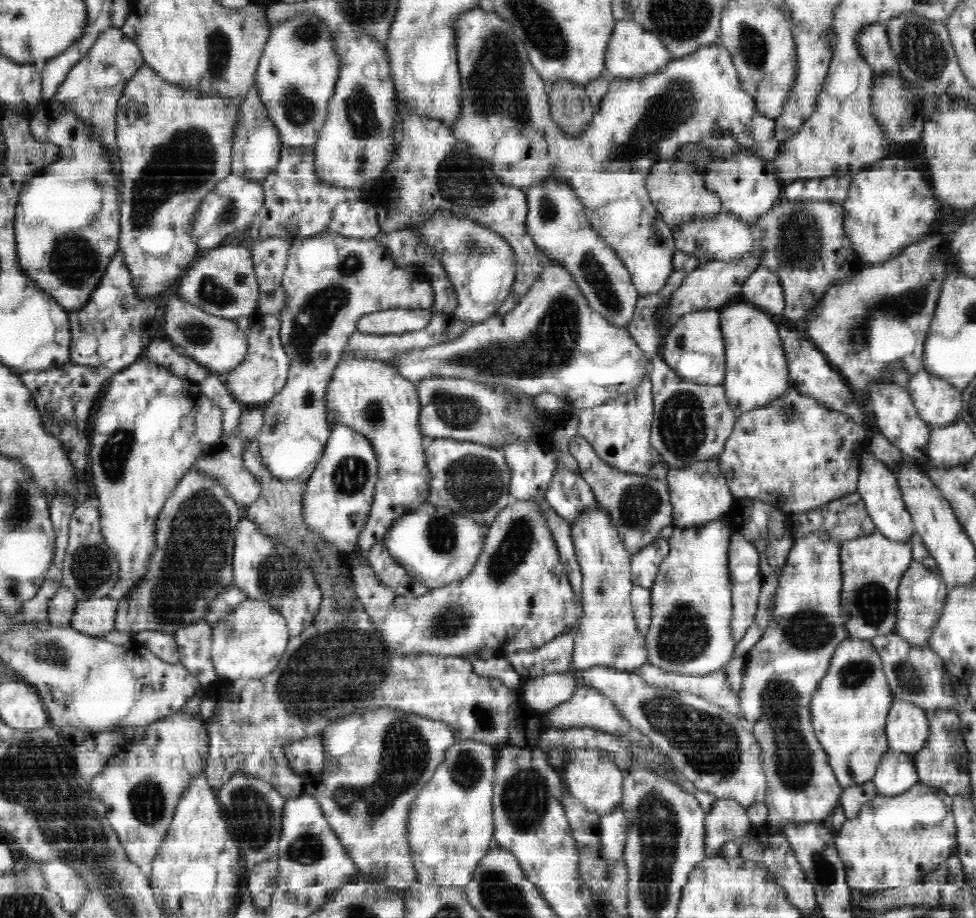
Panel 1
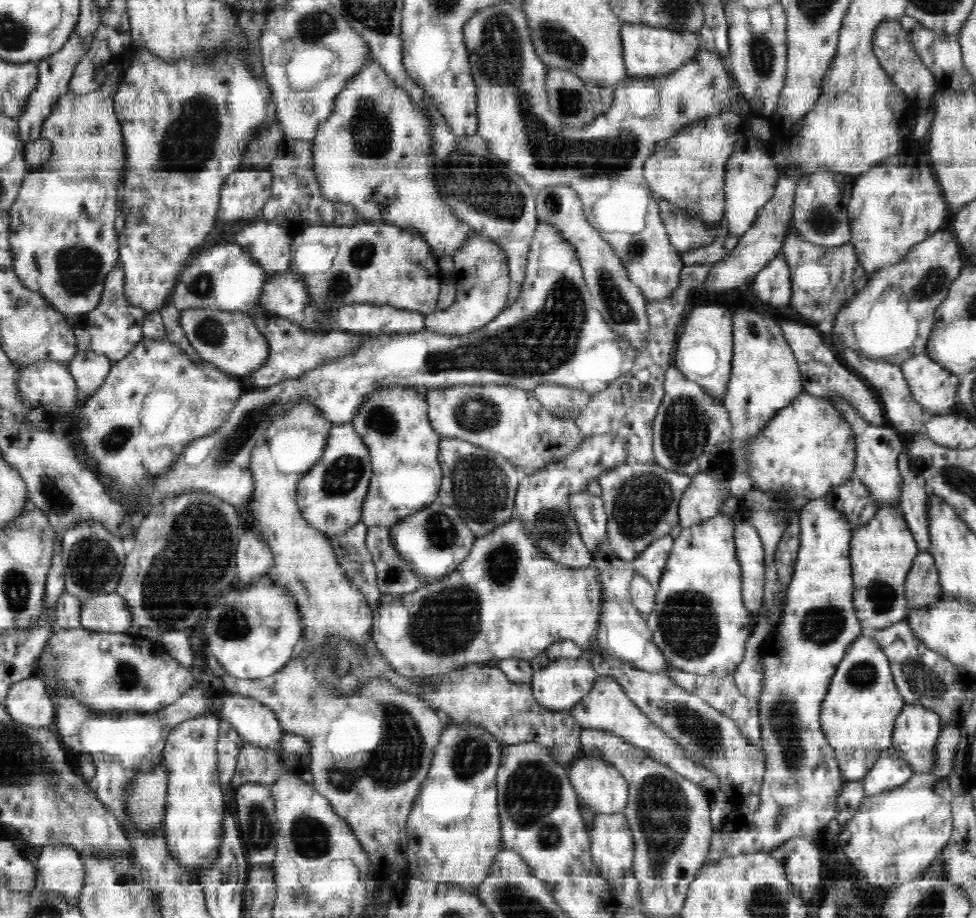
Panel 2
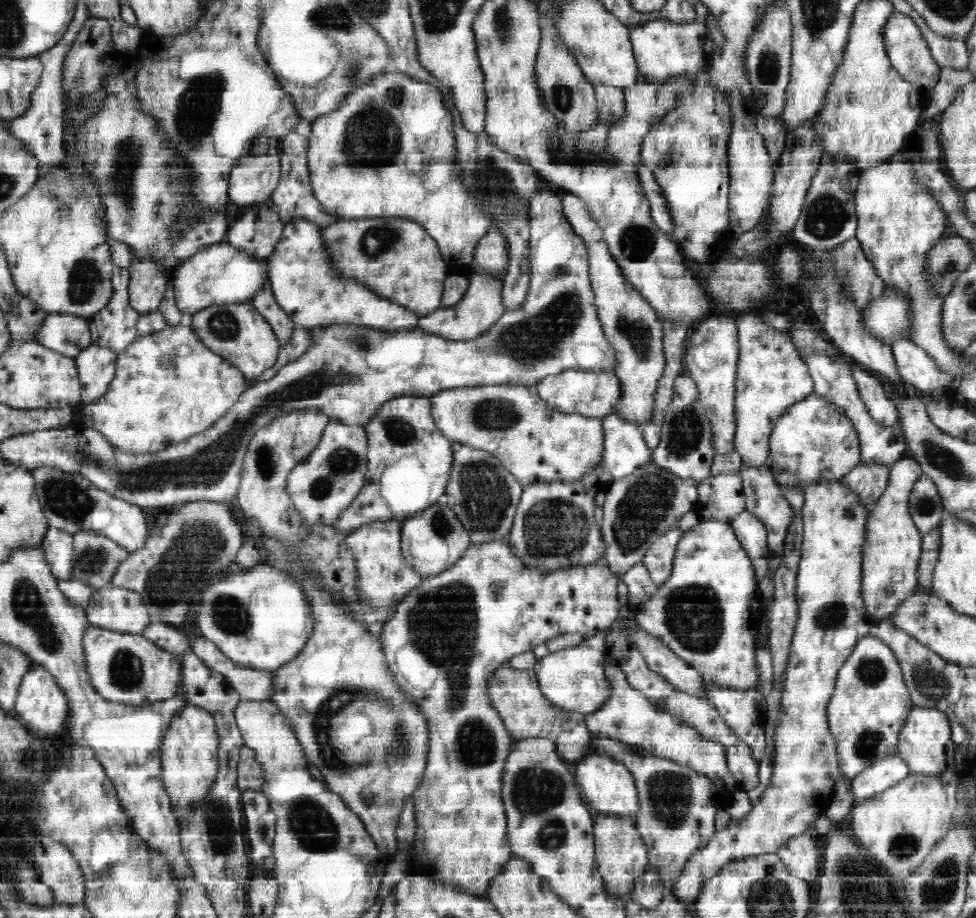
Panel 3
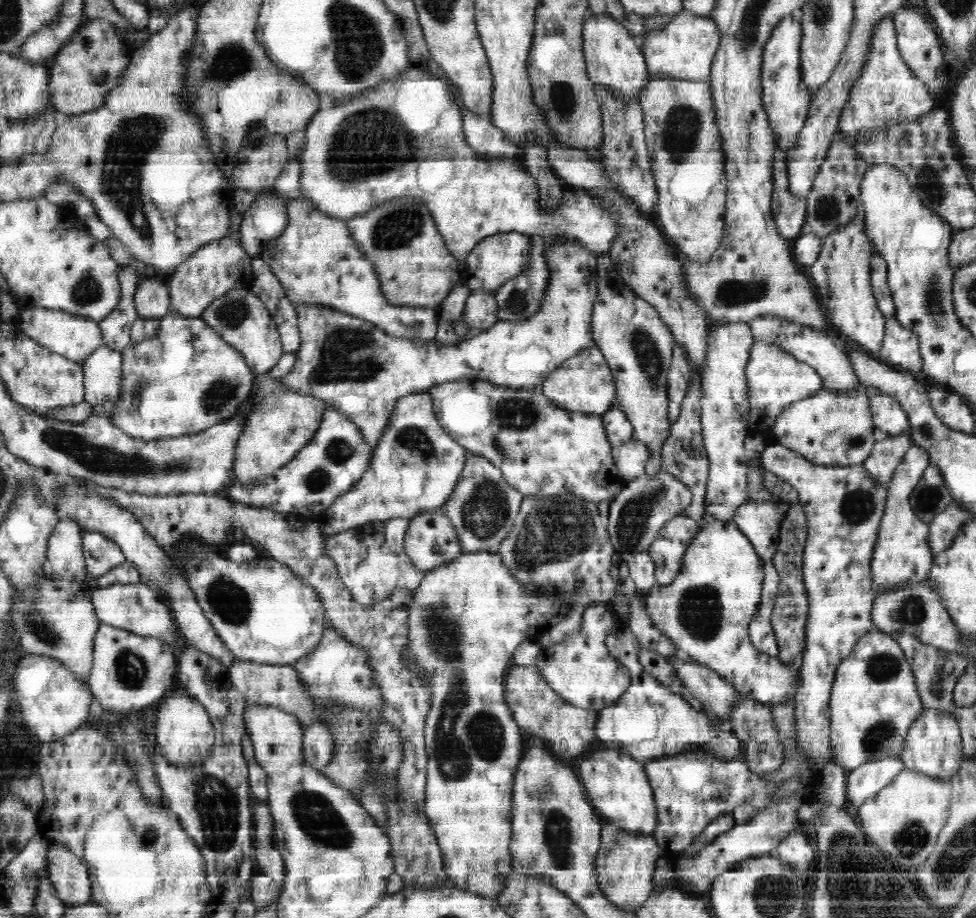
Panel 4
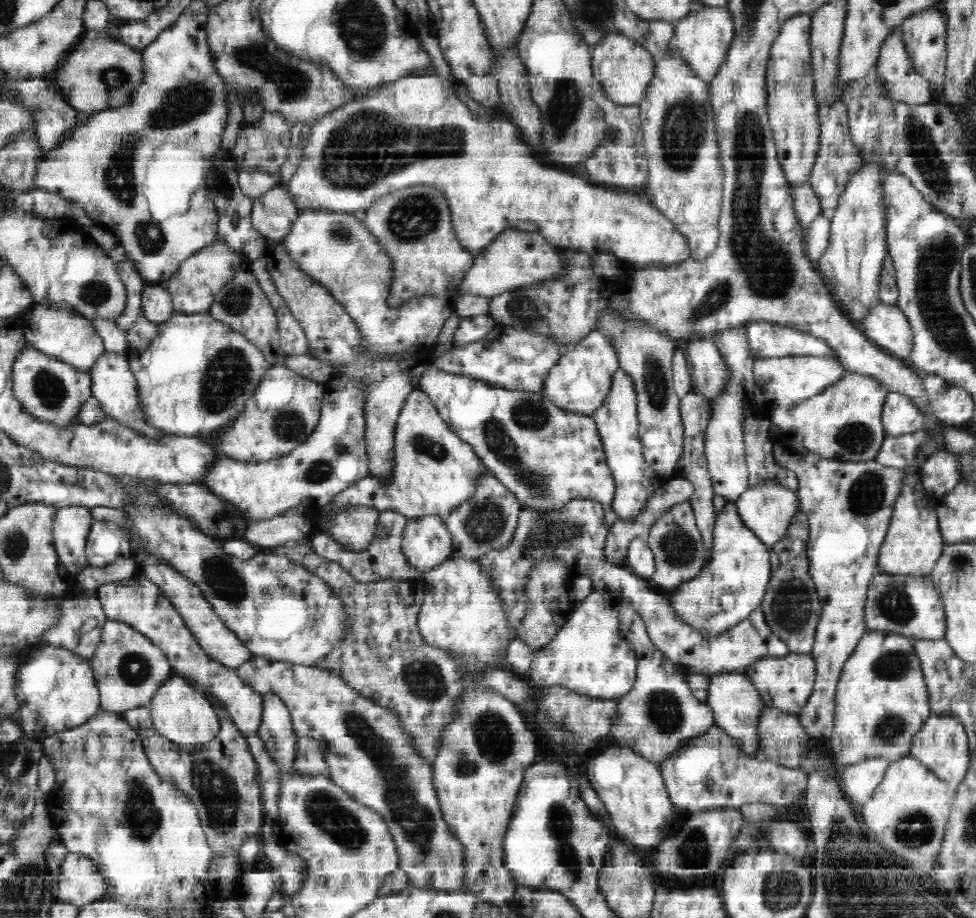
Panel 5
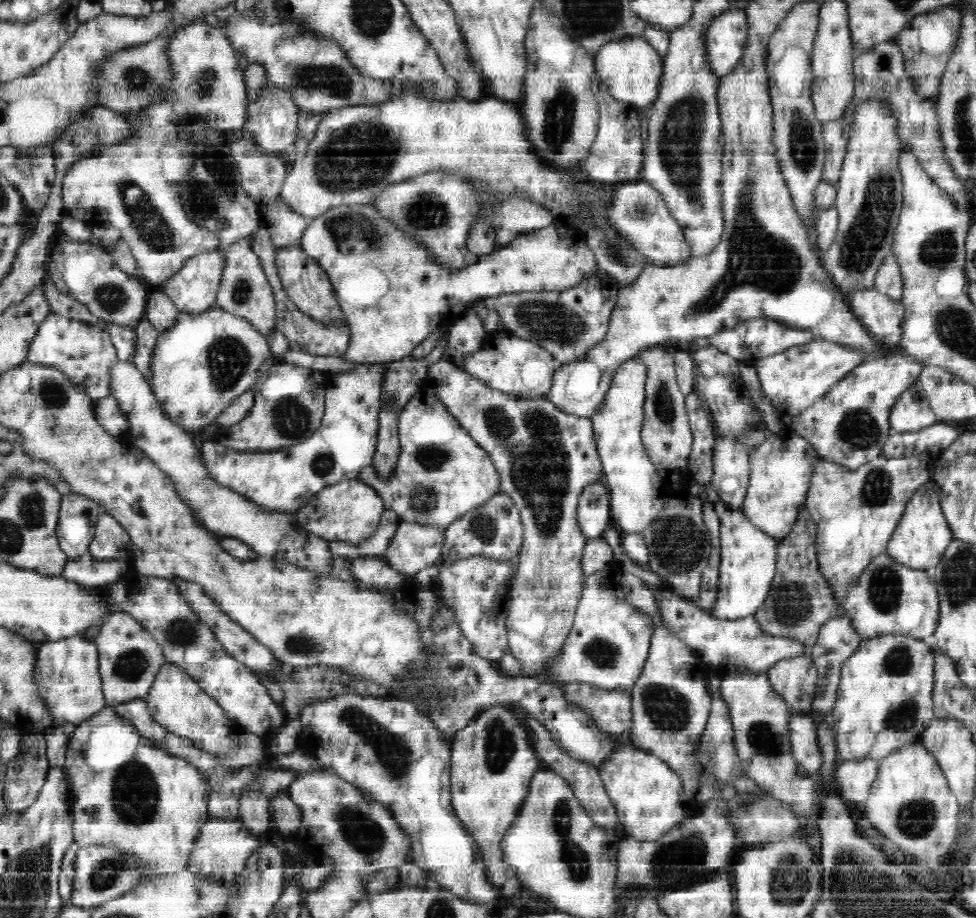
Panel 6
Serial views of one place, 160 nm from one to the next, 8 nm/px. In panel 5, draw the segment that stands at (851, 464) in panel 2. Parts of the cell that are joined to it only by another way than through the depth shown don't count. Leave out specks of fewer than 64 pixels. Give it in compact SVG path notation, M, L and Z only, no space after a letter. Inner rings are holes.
M846 372L835 384L826 388L824 392L812 396L811 399L807 399L804 404L796 404L790 412L788 410L776 410L769 417L771 424L777 426L782 433L789 432L792 438L791 443L802 447L805 452L815 452L830 460L867 461L876 458L887 435L881 421L881 410L887 396L887 386L880 385L880 380L876 380L875 377L858 372Z

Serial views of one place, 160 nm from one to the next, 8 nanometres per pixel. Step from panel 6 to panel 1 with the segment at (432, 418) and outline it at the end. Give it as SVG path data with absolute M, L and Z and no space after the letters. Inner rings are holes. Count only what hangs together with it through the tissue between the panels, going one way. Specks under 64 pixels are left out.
M346 355L334 369L328 384L328 416L335 412L331 422L351 426L356 432L364 435L372 443L374 454L378 459L378 480L375 486L374 500L366 522L365 530L358 536L358 549L367 552L374 544L381 542L392 527L392 523L402 515L414 510L419 504L426 502L430 482L430 471L427 467L426 452L422 447L422 436L418 426L420 403L415 381L396 374L392 366L384 361L372 359L364 355Z

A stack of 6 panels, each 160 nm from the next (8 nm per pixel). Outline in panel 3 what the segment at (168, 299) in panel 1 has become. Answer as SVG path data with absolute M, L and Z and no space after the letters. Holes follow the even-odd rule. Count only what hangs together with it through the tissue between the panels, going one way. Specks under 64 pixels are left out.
M231 301L208 306L187 317L187 323L212 352L219 353L224 360L239 368L248 379L256 381L264 370L272 368L277 361L281 344L271 325L260 316L250 301Z

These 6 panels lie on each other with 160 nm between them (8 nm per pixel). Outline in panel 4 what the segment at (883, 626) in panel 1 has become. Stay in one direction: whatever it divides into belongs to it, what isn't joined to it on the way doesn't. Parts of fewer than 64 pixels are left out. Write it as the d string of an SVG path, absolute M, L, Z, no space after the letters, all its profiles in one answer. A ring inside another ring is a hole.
M912 445L888 483L884 514L871 560L873 584L877 594L890 592L908 580L914 583L928 581L934 560L929 540L930 528L927 521L919 519L909 500L930 464L929 454L923 448Z

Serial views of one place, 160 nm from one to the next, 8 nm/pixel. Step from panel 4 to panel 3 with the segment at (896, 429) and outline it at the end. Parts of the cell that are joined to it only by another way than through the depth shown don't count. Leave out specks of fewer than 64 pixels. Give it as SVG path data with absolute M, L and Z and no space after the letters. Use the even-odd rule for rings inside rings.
M853 365L851 375L856 380L860 399L867 406L870 416L885 428L891 428L899 424L899 412L897 405L888 396L884 383L878 376L871 374L863 368Z

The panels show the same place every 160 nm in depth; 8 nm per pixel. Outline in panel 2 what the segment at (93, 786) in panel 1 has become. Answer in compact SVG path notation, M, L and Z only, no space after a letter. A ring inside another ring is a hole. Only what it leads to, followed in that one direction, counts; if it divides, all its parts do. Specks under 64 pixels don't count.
M163 762L154 771L140 775L131 783L131 788L128 809L135 828L152 832L153 829L163 826L168 795L168 770Z

